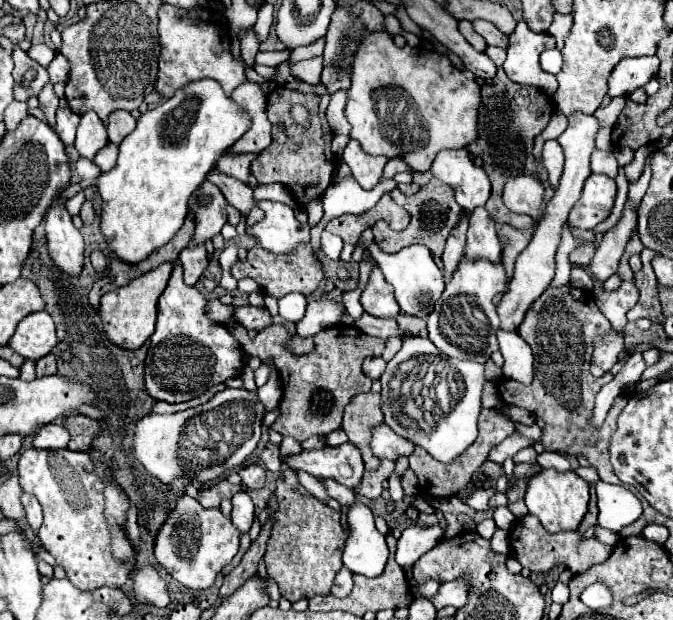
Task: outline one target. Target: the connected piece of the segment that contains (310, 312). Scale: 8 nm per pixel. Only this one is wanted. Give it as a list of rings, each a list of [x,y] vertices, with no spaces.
[[[328,298],[308,302],[304,318],[296,322],[296,336],[302,336],[302,338],[314,336],[324,328],[334,326],[340,314],[342,314],[342,304],[336,304]]]

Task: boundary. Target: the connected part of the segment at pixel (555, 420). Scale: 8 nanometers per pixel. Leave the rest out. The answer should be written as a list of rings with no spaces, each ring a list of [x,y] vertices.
[[[572,284],[564,288],[548,288],[540,296],[540,300],[532,304],[524,322],[518,328],[518,334],[534,350],[534,358],[536,358],[534,382],[530,386],[524,386],[524,384],[518,384],[516,380],[500,378],[498,392],[506,406],[526,408],[528,412],[532,412],[534,416],[546,422],[544,436],[540,440],[546,450],[554,450],[568,456],[586,456],[586,460],[598,470],[604,482],[620,484],[608,460],[608,438],[614,430],[614,422],[620,410],[630,400],[630,394],[620,394],[612,404],[604,424],[596,430],[590,428],[595,396],[602,386],[612,381],[610,378],[614,378],[610,372],[596,378],[590,374],[590,368],[588,368],[594,338],[600,334],[606,334],[608,330],[610,330],[610,322],[598,310],[592,292],[584,292]]]

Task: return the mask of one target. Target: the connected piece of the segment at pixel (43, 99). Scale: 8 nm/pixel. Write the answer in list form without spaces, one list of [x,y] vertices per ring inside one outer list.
[[[48,84],[48,86],[44,86],[44,90],[38,94],[38,102],[40,102],[40,110],[44,112],[44,116],[46,116],[46,122],[50,124],[50,126],[54,126],[54,114],[56,114],[56,108],[58,108],[58,96],[54,94],[54,90],[52,90],[52,84]]]

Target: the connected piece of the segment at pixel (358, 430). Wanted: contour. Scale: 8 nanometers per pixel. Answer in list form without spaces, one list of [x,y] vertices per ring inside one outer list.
[[[374,392],[358,394],[346,406],[342,419],[342,430],[348,440],[360,448],[366,471],[374,471],[380,465],[380,460],[374,456],[370,449],[372,428],[384,424],[384,416],[380,410],[380,396]]]

